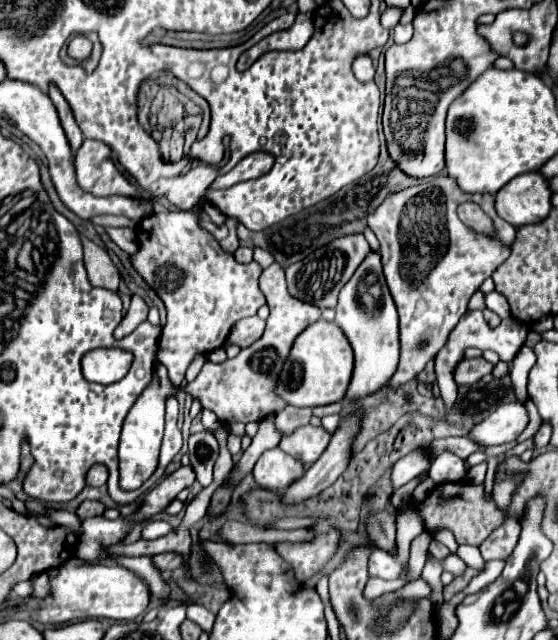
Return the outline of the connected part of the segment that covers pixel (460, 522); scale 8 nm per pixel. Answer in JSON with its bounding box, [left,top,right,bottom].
[415,480,503,546]

